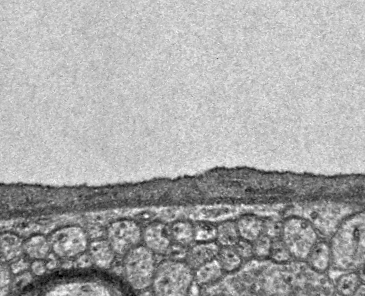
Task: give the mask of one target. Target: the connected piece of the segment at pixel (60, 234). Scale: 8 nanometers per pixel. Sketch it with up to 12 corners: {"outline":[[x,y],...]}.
{"outline":[[66,226],[48,236],[60,259],[74,259],[88,250],[81,226]]}

